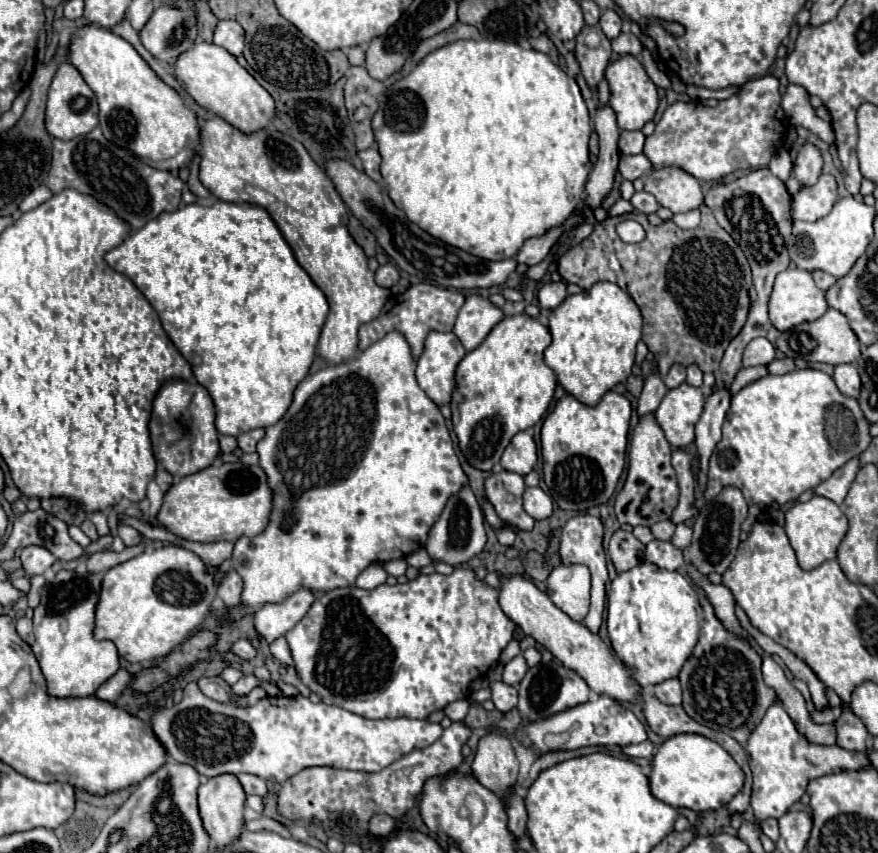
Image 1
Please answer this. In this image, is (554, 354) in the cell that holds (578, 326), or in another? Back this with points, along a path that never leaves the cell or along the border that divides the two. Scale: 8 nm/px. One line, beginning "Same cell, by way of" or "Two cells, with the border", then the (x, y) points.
Same cell, by way of (567, 342)

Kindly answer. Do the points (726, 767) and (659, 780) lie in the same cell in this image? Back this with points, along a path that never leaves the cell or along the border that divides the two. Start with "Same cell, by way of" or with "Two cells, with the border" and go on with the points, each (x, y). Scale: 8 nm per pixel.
Same cell, by way of (657, 771)

